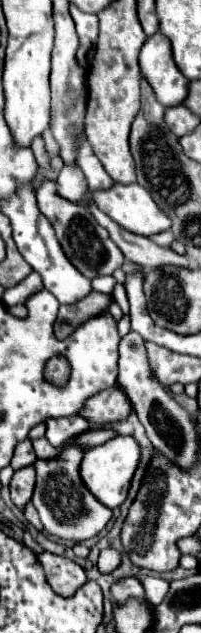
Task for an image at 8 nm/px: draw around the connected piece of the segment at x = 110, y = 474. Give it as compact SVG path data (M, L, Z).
M115 436L115 438L107 440L105 444L85 452L85 456L81 460L81 480L85 486L89 486L89 492L93 492L93 496L97 496L97 500L101 500L101 504L105 504L107 508L113 510L113 508L121 506L123 500L127 498L129 482L137 468L137 460L139 460L137 440L133 436Z

